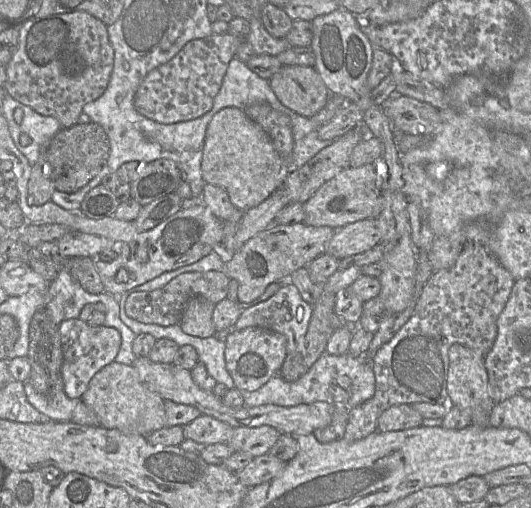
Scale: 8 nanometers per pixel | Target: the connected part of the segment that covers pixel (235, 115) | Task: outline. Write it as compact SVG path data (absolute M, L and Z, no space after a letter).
M236 107L219 110L205 133L201 172L205 183L221 187L243 213L259 205L281 187L291 168L275 149L269 135Z

